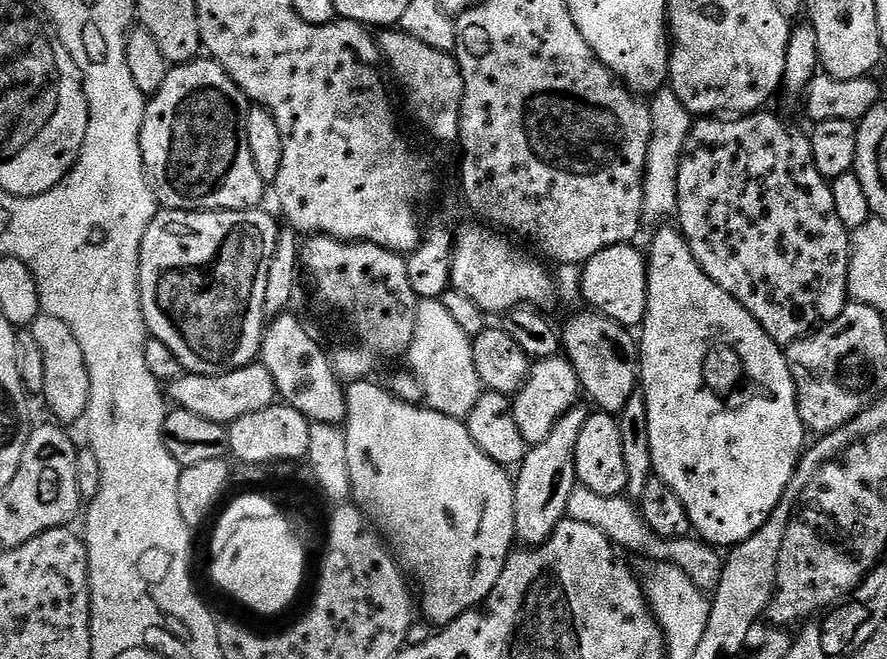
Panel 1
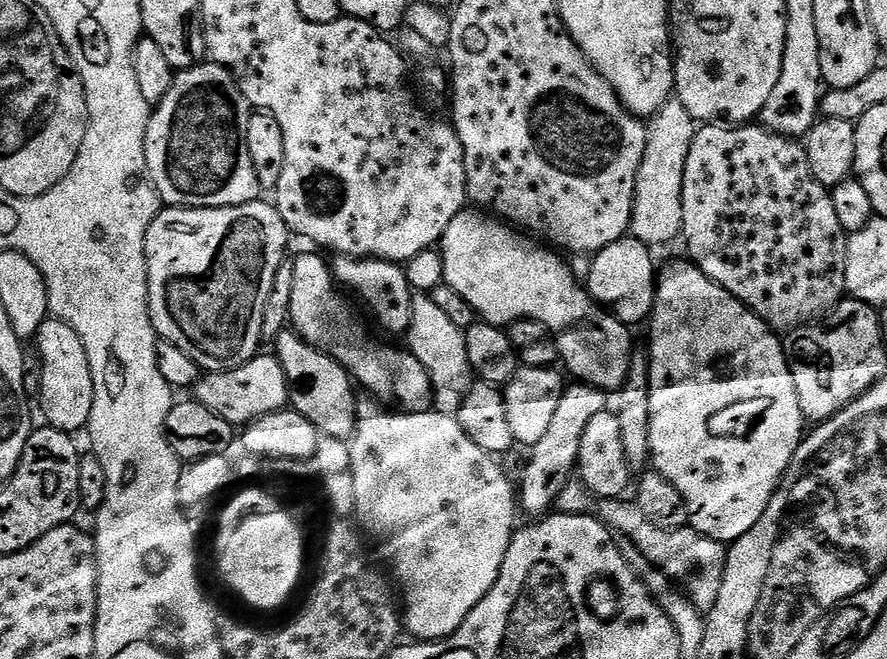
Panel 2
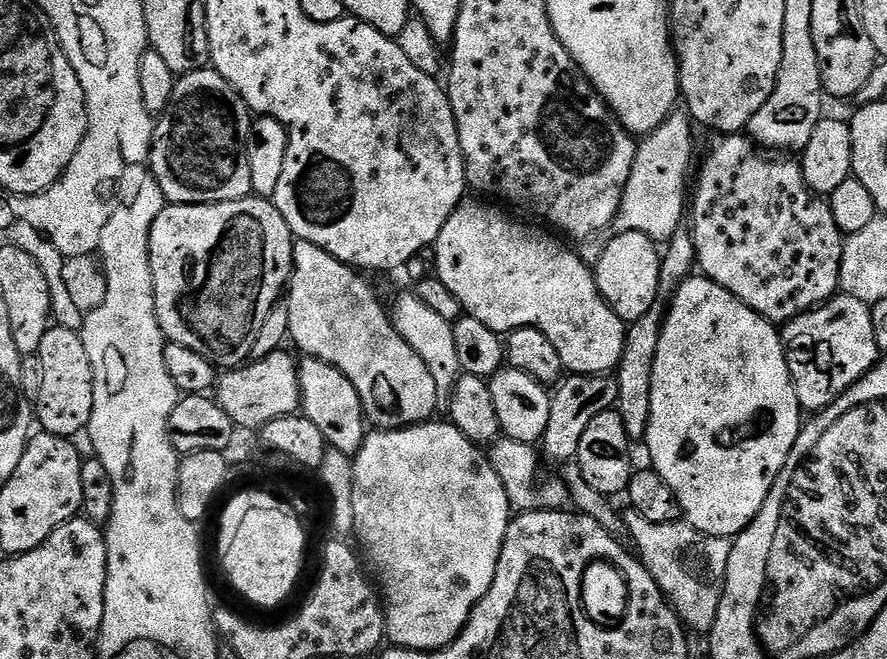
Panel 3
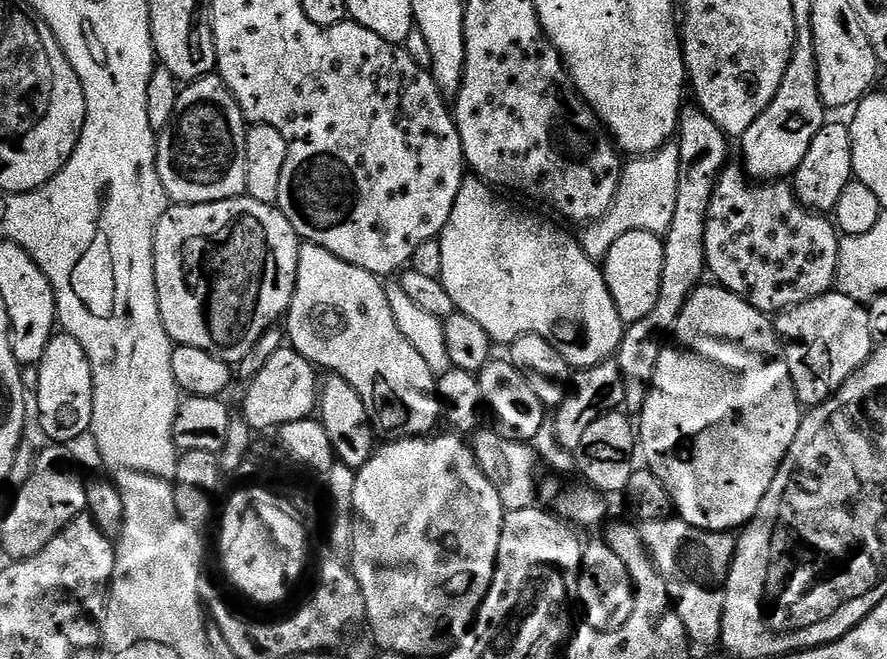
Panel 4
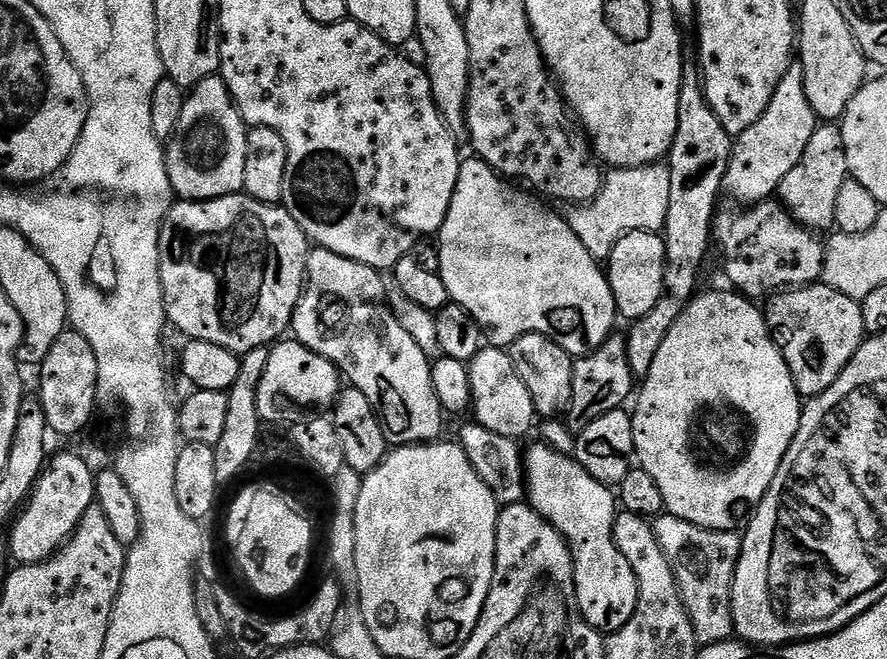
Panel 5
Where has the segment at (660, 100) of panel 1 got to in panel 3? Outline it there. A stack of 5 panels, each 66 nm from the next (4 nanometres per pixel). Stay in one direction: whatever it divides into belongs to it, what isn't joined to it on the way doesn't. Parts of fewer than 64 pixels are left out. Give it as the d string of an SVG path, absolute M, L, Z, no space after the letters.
M676 110L658 130L639 143L630 181L624 187L622 206L610 229L613 235L640 232L654 241L667 242L681 229L688 200L688 188L685 186L692 158L692 128L691 117L685 111Z

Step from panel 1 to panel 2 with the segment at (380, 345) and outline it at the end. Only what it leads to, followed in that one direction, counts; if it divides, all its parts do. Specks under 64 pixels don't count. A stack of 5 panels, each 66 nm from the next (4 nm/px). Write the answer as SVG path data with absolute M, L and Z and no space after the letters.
M337 255L330 264L337 285L360 295L360 300L372 311L372 316L388 332L407 333L412 321L414 289L408 281L407 271L392 260L373 260Z

